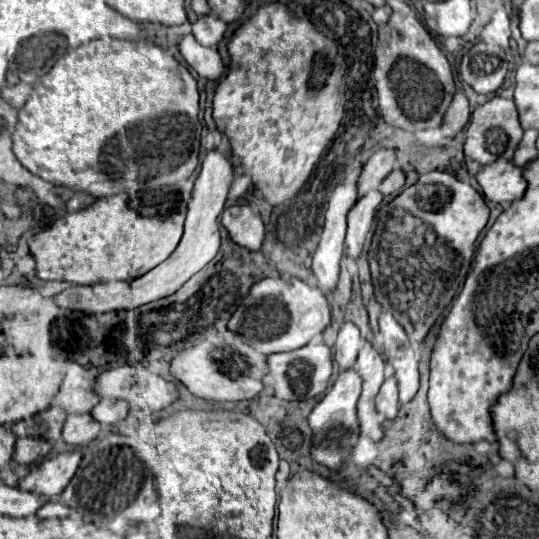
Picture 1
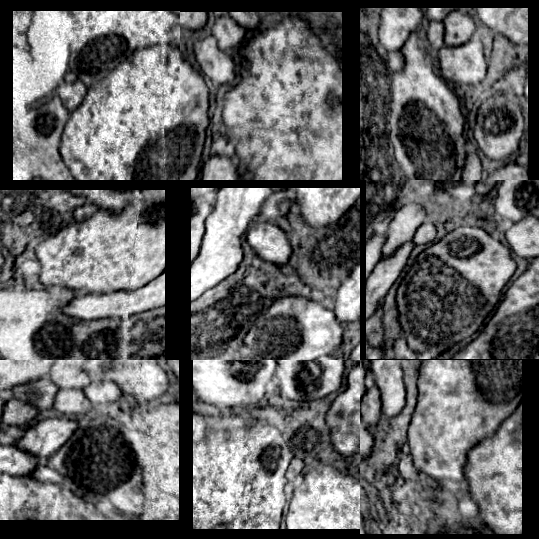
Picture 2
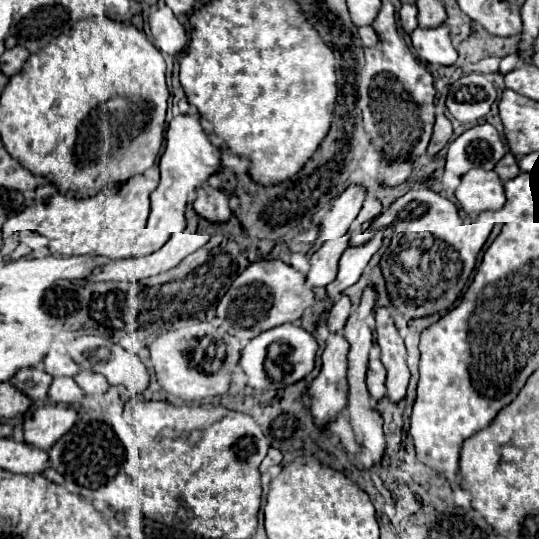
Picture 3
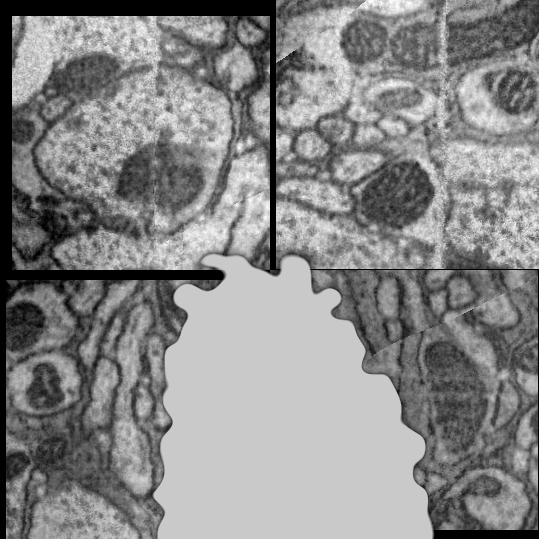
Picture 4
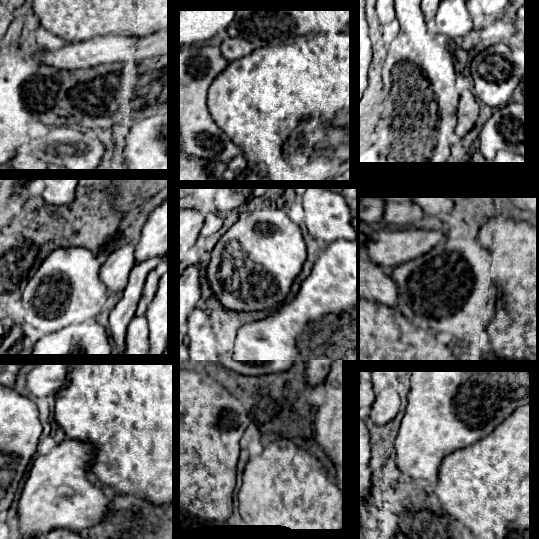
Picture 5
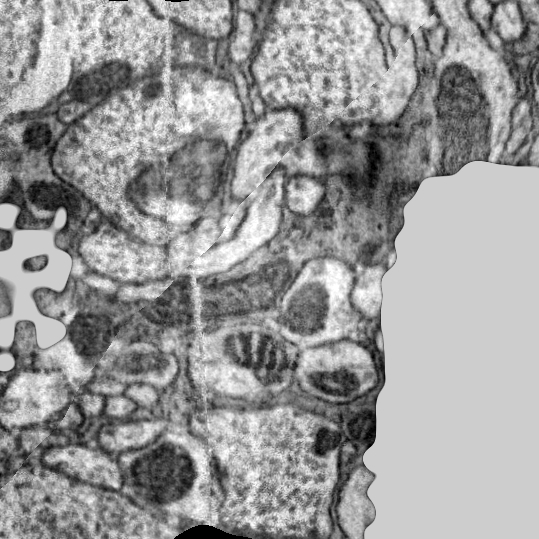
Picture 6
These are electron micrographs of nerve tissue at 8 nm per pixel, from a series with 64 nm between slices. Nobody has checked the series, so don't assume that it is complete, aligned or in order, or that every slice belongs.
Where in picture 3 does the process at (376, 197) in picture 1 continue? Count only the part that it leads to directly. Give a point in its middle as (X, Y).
(355, 260)

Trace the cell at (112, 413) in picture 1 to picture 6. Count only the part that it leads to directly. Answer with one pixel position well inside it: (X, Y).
(145, 396)

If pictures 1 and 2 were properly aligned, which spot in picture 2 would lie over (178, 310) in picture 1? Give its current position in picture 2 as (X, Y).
(199, 320)

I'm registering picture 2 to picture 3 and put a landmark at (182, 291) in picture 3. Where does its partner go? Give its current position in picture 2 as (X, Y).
(201, 319)

